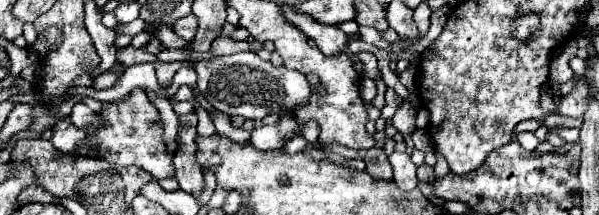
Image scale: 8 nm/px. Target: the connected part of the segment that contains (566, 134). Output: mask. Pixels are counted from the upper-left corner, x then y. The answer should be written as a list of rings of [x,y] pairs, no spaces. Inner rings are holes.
[[[559,126],[549,131],[554,134],[557,134],[567,143],[577,142],[579,141],[579,138],[580,138],[579,128],[563,128]]]

